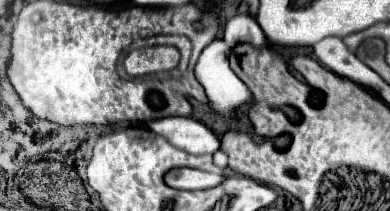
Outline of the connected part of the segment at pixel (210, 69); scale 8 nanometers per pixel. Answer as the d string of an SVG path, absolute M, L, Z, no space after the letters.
M216 38L202 51L196 65L196 79L204 85L208 107L226 121L232 121L236 109L252 99L247 86L230 69L228 57L232 49Z

